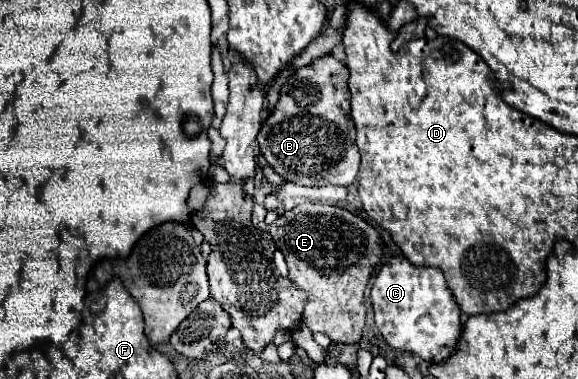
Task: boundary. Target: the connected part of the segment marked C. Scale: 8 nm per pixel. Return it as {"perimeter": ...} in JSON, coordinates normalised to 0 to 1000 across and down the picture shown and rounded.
{"perimeter":[[[678,678],[657,704],[640,784],[651,863],[675,916],[689,926],[709,926],[747,958],[779,942],[799,873],[796,810],[782,794],[761,710],[720,704],[702,678]]]}

